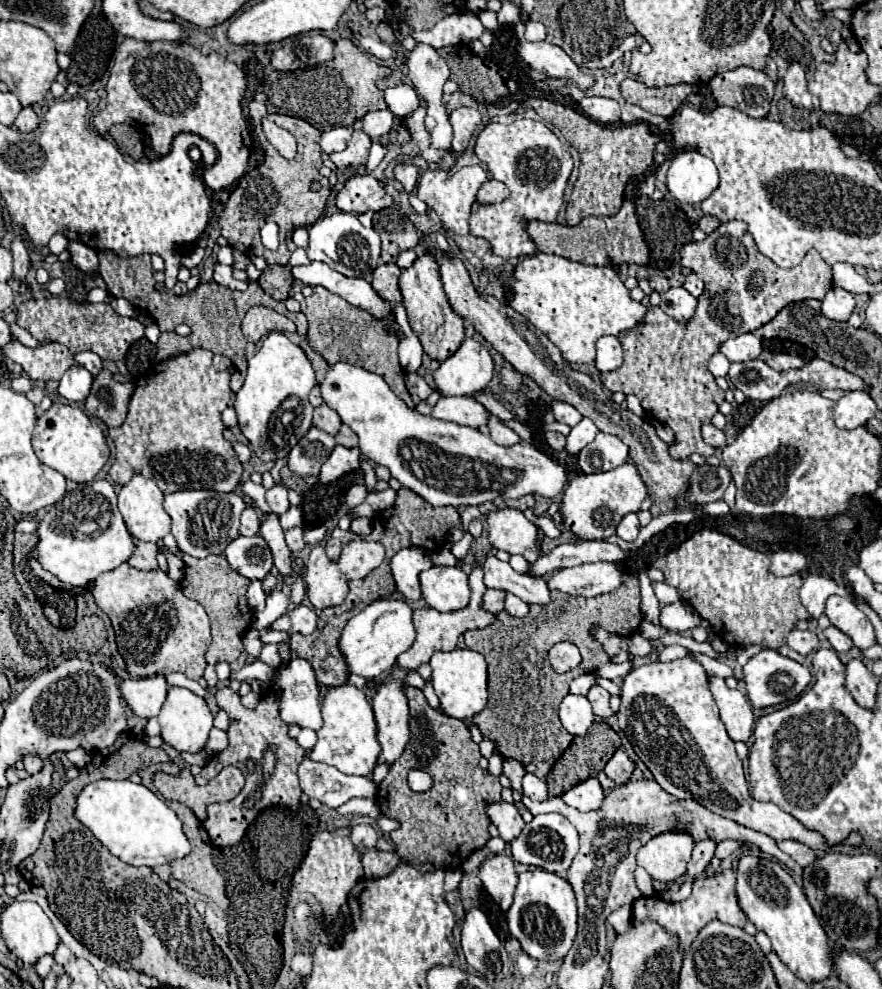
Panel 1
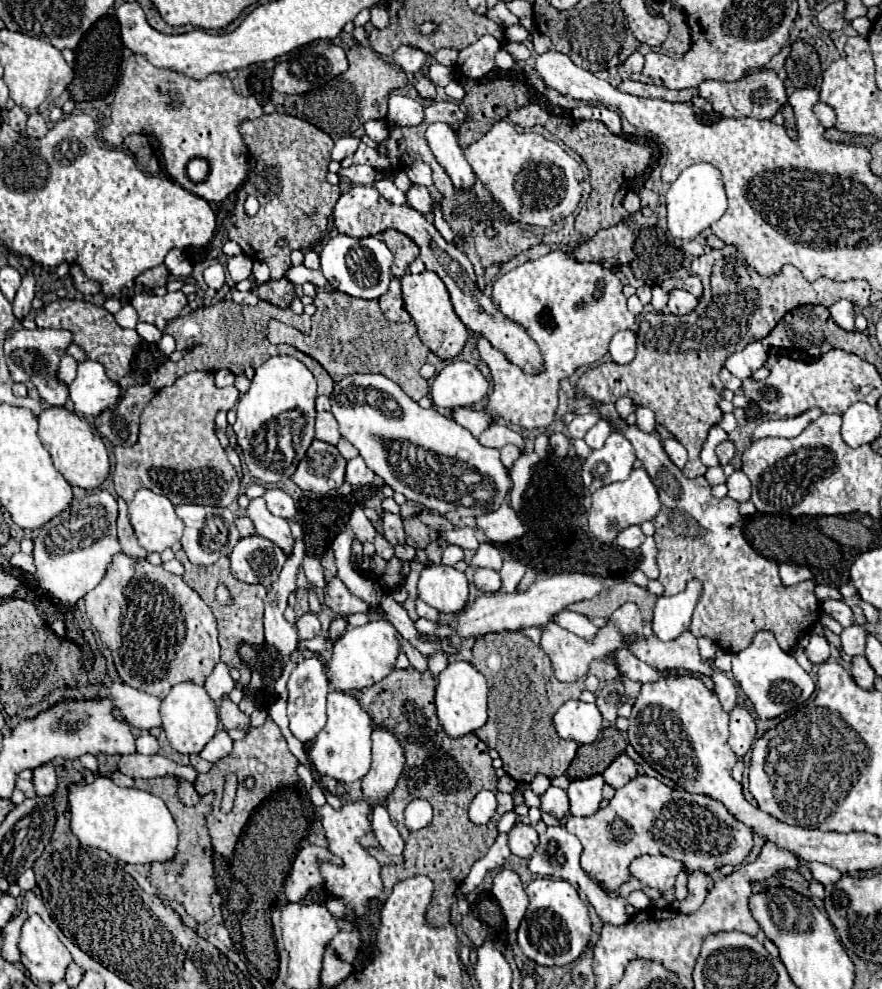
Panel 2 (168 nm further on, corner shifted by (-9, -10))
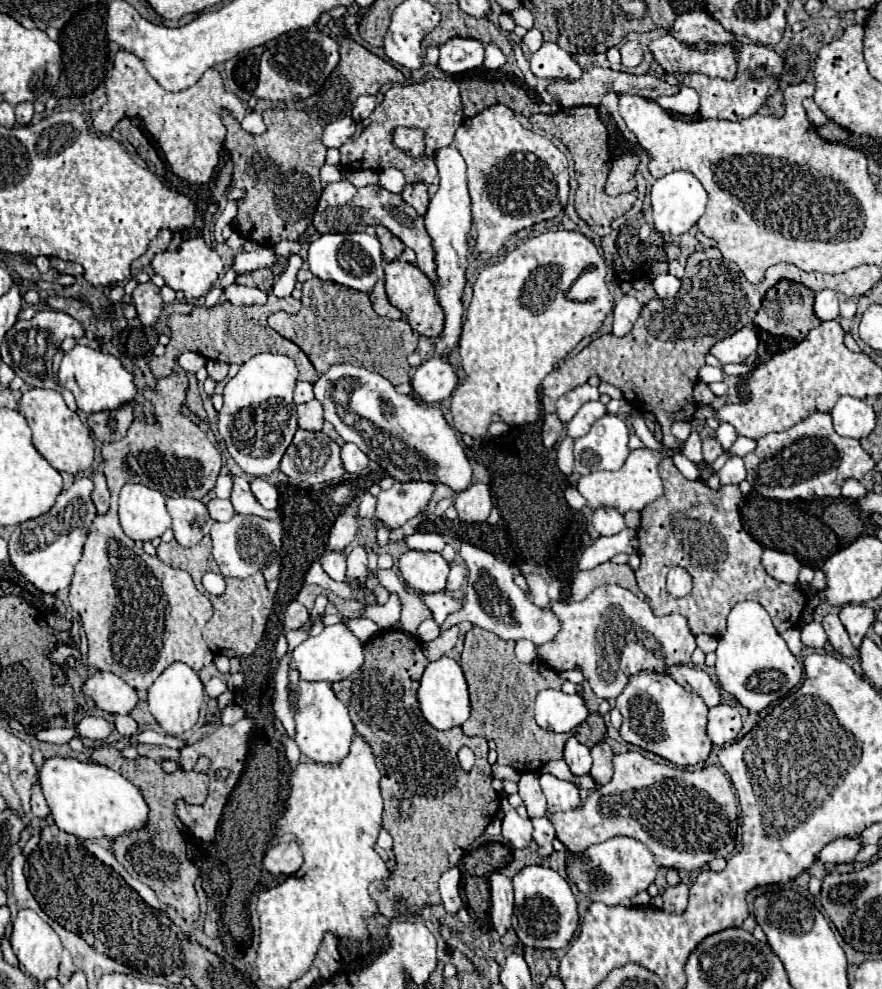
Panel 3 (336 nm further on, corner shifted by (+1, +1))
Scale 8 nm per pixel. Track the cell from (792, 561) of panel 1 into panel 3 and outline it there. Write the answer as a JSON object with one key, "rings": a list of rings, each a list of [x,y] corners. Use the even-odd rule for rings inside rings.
{"rings":[[[765,549],[763,551],[763,567],[765,571],[783,583],[797,583],[797,575],[801,569],[801,563],[797,561],[795,555],[775,551],[775,549]]]}

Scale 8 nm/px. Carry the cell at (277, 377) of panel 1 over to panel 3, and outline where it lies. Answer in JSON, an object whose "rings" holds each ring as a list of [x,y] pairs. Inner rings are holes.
{"rings":[[[261,353],[249,359],[241,365],[239,373],[231,377],[223,389],[223,409],[219,411],[219,435],[223,437],[229,455],[235,459],[235,463],[253,477],[265,477],[273,473],[279,467],[279,461],[283,453],[287,451],[293,433],[297,431],[295,421],[295,401],[293,401],[293,389],[297,383],[297,369],[295,363],[285,355],[273,355],[273,353]]]}

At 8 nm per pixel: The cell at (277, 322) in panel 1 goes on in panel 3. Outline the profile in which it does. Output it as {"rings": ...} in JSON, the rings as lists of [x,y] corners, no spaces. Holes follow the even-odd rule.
{"rings":[[[313,277],[311,281],[303,283],[301,311],[295,315],[285,311],[273,313],[269,317],[269,327],[299,345],[317,373],[325,373],[335,363],[349,363],[379,373],[393,385],[411,381],[407,355],[417,349],[419,335],[405,319],[393,321],[377,315],[369,297],[361,291]]]}

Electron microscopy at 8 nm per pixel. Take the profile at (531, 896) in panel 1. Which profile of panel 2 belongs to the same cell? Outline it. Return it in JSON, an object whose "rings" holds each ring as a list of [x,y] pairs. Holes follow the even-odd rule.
{"rings":[[[537,878],[525,886],[525,892],[529,896],[529,908],[527,908],[527,916],[523,918],[519,932],[517,932],[519,946],[521,946],[523,954],[541,966],[565,966],[565,964],[571,964],[573,960],[577,960],[585,952],[585,948],[591,940],[589,912],[587,912],[587,906],[583,904],[583,900],[579,898],[577,890],[565,880]]]}

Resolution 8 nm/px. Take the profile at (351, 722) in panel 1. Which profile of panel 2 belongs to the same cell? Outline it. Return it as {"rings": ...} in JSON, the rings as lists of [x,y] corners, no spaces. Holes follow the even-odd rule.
{"rings":[[[329,692],[327,696],[327,726],[311,742],[309,758],[321,774],[333,776],[345,784],[361,780],[371,768],[371,716],[363,710],[355,696],[343,692]]]}

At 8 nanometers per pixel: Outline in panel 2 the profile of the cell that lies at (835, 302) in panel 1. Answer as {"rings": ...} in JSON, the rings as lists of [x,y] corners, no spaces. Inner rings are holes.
{"rings":[[[839,300],[831,308],[831,318],[843,328],[843,330],[855,330],[855,304],[849,300]]]}

